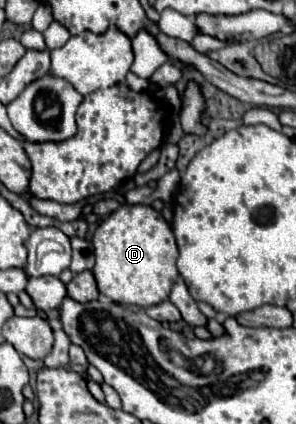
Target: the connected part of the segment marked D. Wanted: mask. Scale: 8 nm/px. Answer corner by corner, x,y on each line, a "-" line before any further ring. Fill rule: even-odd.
123,204
93,234
95,266
93,276
103,296
119,304
137,304
143,308
161,304
169,298
173,282
179,278
175,260
177,244
173,230
151,206

